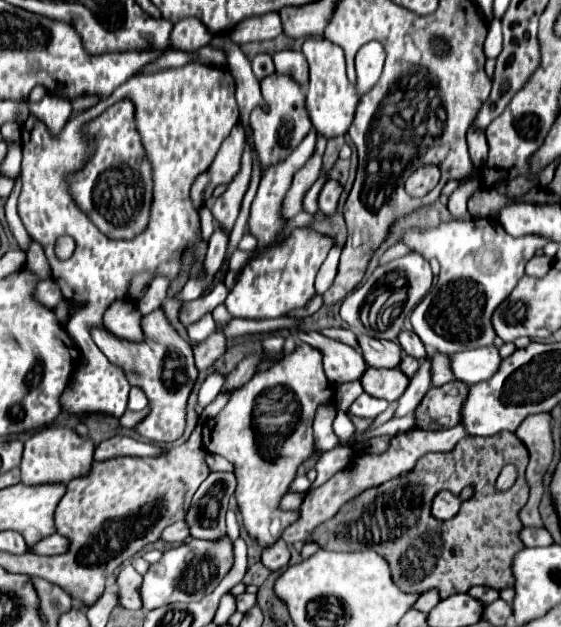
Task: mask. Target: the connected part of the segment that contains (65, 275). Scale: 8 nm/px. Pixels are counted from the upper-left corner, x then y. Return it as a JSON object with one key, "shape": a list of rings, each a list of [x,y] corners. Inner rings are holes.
{"shape":[[[188,64],[188,66],[182,66],[182,68],[168,68],[168,70],[162,68],[162,70],[156,70],[156,72],[150,72],[150,74],[138,74],[134,78],[130,78],[124,86],[120,86],[108,98],[108,104],[98,102],[98,106],[72,116],[70,122],[66,124],[66,130],[58,138],[50,136],[50,132],[46,132],[46,126],[40,120],[32,120],[30,130],[22,128],[22,138],[28,138],[28,142],[22,142],[24,160],[22,160],[20,218],[24,222],[26,232],[30,234],[30,238],[36,240],[44,248],[44,254],[46,254],[46,258],[50,262],[50,268],[52,268],[54,282],[62,288],[64,298],[68,302],[86,302],[86,306],[80,312],[72,314],[70,322],[66,324],[66,330],[70,332],[70,336],[78,344],[82,356],[86,358],[86,364],[78,370],[74,388],[64,390],[64,394],[60,398],[62,408],[66,412],[72,412],[72,414],[104,412],[104,414],[112,414],[112,416],[120,418],[124,414],[124,410],[126,410],[126,404],[128,404],[130,384],[128,384],[124,372],[118,366],[110,364],[106,360],[106,356],[98,350],[98,346],[92,344],[90,326],[102,326],[104,310],[114,300],[120,300],[120,298],[126,296],[126,288],[128,288],[128,284],[130,284],[130,280],[132,280],[132,276],[136,272],[158,270],[160,276],[170,276],[174,280],[178,276],[178,272],[180,272],[182,254],[190,246],[198,248],[198,262],[192,268],[192,274],[200,272],[200,262],[202,262],[202,254],[206,254],[204,252],[206,244],[200,238],[198,212],[194,212],[194,206],[190,204],[190,188],[192,188],[196,176],[210,168],[210,164],[212,164],[216,152],[220,150],[222,142],[226,140],[230,130],[238,124],[238,106],[236,106],[235,98],[235,81],[232,74],[228,72],[228,68],[214,68],[214,66],[204,66],[204,64]],[[118,98],[130,98],[136,104],[138,132],[142,136],[142,144],[146,148],[148,160],[152,162],[152,168],[154,168],[154,206],[152,206],[152,212],[150,212],[150,224],[134,240],[110,240],[100,230],[96,230],[96,226],[90,222],[90,218],[72,202],[72,196],[68,194],[68,184],[66,184],[66,176],[70,176],[74,170],[82,170],[84,164],[88,162],[88,140],[82,138],[84,136],[84,132],[82,132],[84,124],[88,124],[88,120],[98,117],[108,108],[108,104],[116,102]],[[64,234],[68,234],[68,236],[72,236],[76,240],[76,250],[68,260],[58,260],[56,254],[54,254],[54,244]]]}

